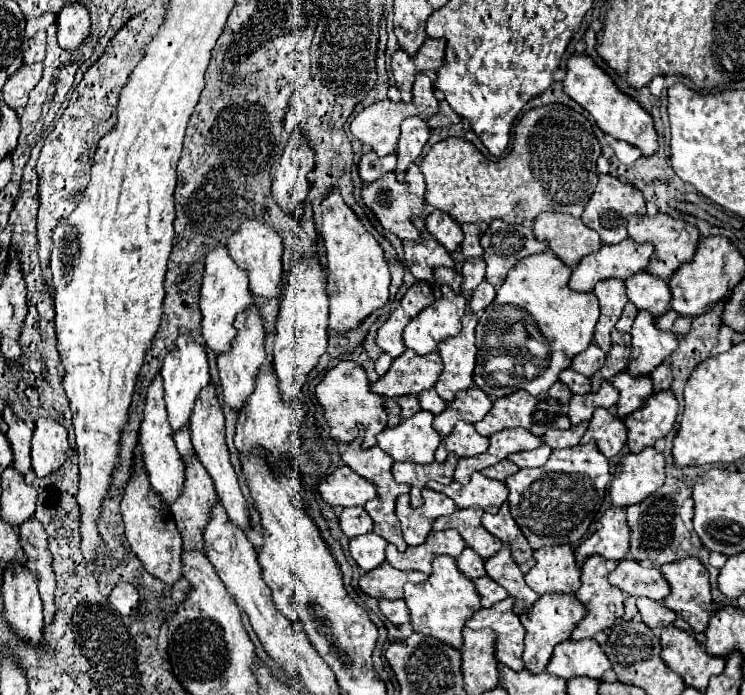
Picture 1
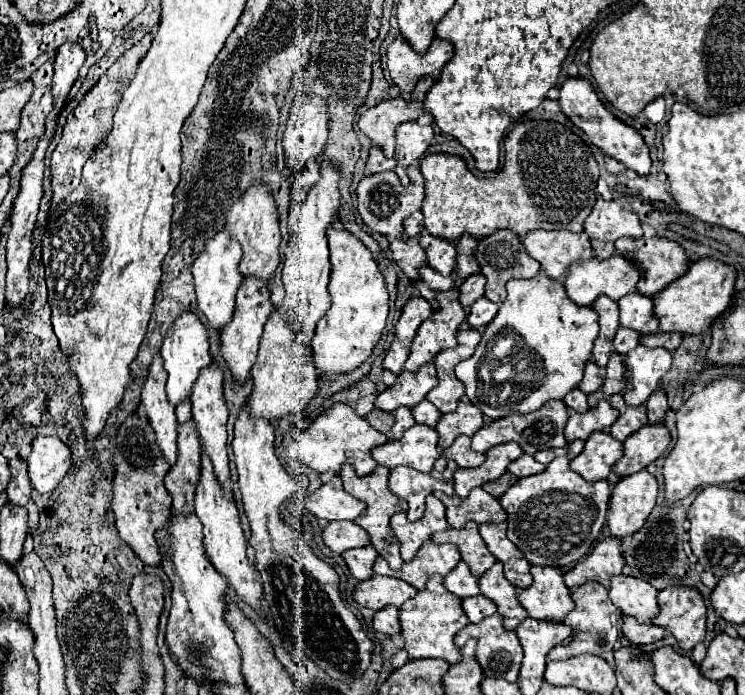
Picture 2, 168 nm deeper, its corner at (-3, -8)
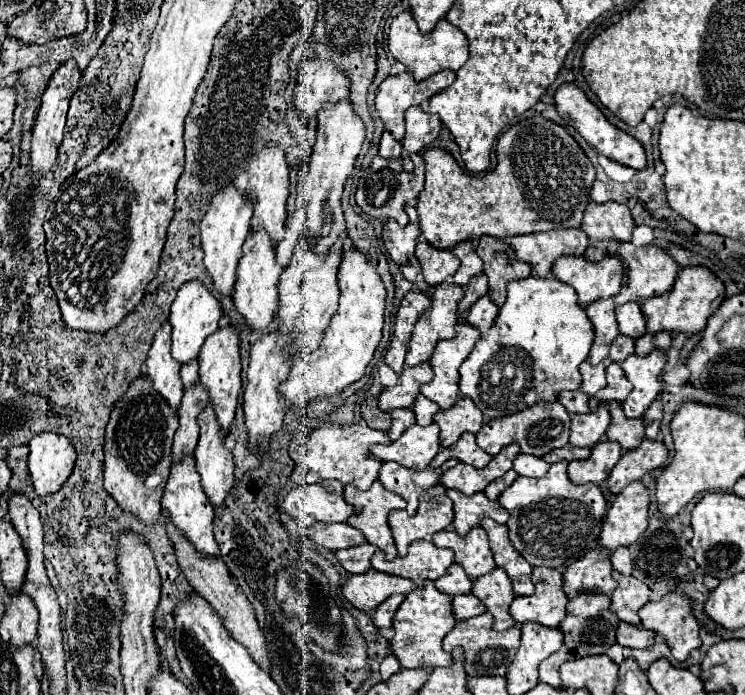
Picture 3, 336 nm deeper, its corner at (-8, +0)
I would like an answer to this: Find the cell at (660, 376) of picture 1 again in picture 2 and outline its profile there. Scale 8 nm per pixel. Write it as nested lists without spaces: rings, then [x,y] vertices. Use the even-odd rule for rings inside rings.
[[[657,390],[653,392],[653,396],[647,400],[647,418],[649,418],[649,424],[657,424],[657,422],[663,422],[665,418],[665,410],[667,410],[667,396]]]

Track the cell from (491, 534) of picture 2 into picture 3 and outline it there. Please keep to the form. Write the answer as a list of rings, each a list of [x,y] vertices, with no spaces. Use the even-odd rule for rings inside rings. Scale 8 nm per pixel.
[[[484,518],[480,526],[486,530],[486,534],[490,538],[490,548],[492,548],[496,564],[508,572],[512,586],[514,586],[514,594],[516,596],[530,596],[534,592],[532,566],[510,544],[508,528],[504,524],[494,522],[492,518]]]

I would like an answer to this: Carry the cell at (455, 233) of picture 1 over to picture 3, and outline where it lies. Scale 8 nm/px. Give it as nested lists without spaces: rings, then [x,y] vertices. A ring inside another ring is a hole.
[[[424,240],[418,242],[416,256],[422,264],[422,274],[424,274],[424,278],[430,286],[436,286],[436,284],[444,282],[460,266],[460,260],[456,256],[452,256],[452,250],[434,248],[432,244],[428,244]]]

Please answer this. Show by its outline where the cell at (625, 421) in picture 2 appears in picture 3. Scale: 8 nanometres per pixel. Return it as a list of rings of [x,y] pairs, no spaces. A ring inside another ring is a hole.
[[[610,402],[608,408],[612,414],[612,424],[606,430],[608,440],[616,440],[624,450],[636,448],[644,440],[644,420],[624,416],[620,402]]]

